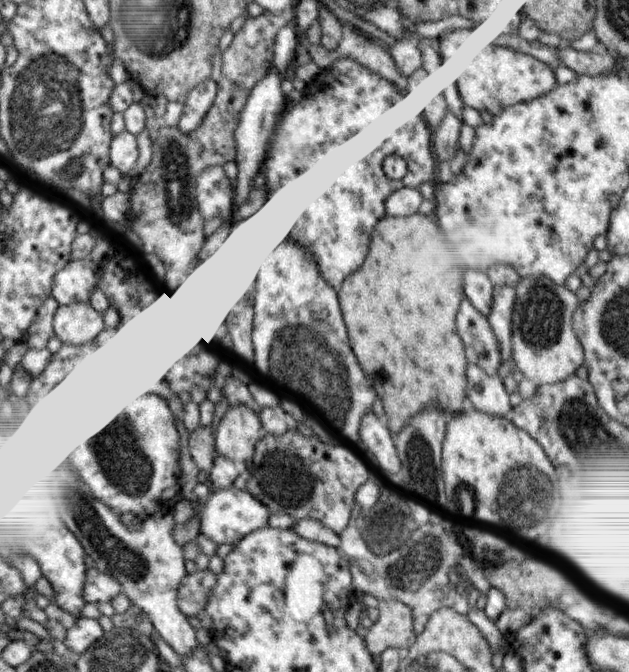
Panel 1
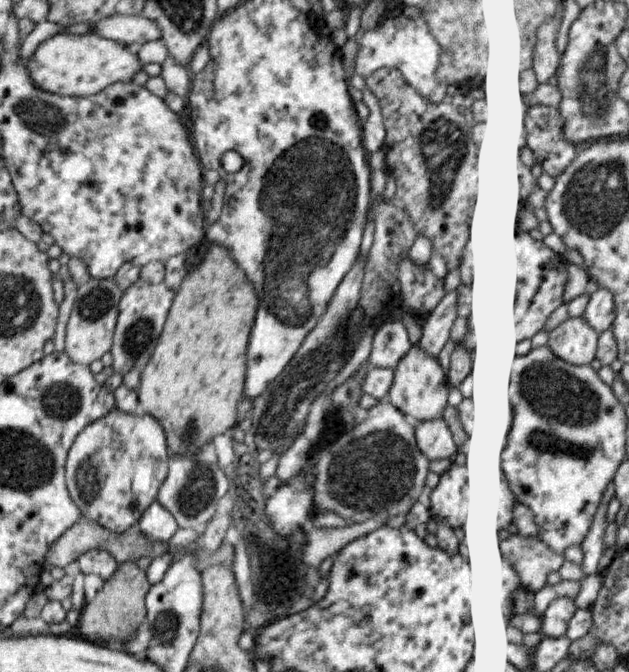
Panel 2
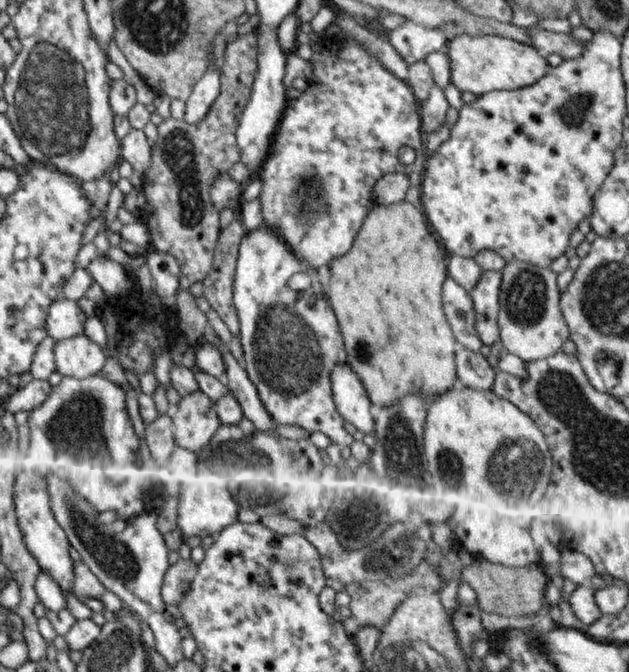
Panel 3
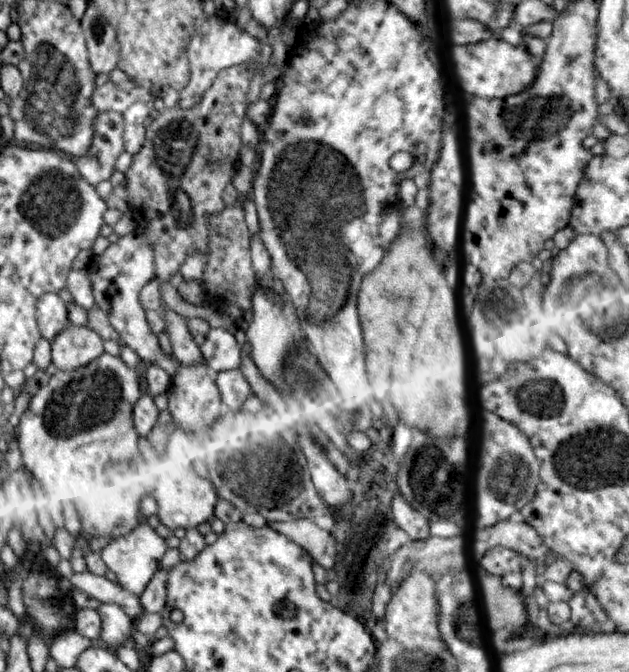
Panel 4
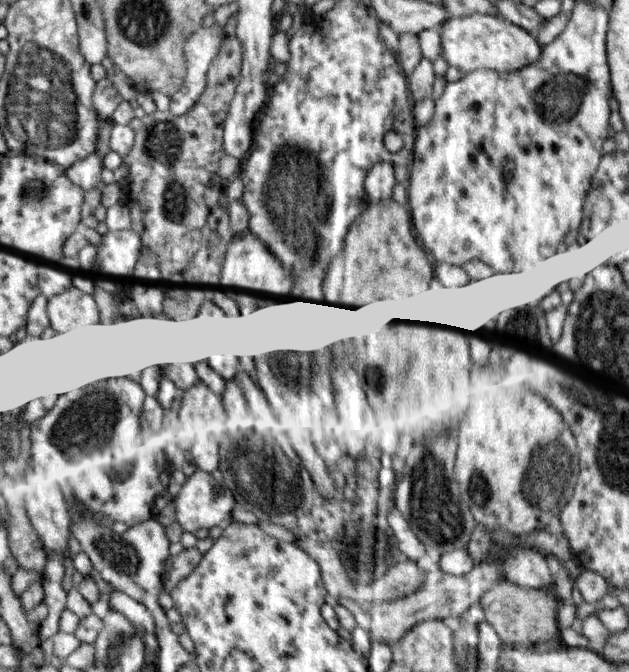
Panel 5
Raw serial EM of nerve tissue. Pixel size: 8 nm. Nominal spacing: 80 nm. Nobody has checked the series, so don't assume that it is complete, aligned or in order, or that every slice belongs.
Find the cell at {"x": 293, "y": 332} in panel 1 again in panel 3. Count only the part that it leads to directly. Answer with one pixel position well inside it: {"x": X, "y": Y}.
{"x": 291, "y": 340}

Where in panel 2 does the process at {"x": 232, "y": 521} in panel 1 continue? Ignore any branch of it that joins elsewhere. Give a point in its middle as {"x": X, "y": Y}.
{"x": 457, "y": 500}

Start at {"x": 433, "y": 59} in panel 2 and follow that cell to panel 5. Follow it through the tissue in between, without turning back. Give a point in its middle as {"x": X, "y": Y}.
{"x": 203, "y": 47}

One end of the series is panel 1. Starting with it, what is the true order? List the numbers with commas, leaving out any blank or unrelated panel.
1, 3, 5, 4, 2

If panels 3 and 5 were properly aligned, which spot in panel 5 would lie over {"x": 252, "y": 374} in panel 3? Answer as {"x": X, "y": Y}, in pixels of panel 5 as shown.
{"x": 261, "y": 380}

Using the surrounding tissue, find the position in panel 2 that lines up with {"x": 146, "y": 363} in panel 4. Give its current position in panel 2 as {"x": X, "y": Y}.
{"x": 463, "y": 361}

